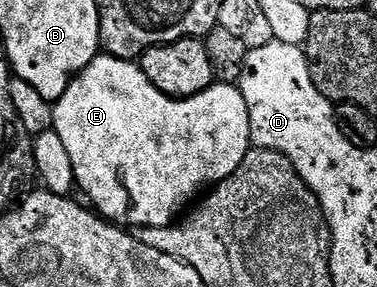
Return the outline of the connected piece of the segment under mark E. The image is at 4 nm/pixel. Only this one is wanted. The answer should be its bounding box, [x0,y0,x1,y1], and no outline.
[53,53,251,229]

